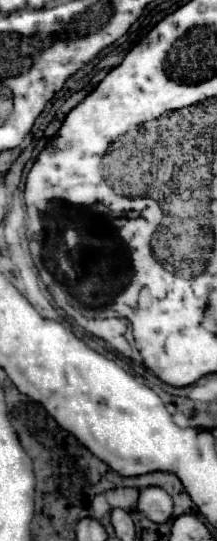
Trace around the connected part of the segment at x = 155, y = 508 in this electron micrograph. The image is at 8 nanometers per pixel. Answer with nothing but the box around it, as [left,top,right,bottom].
[139,487,173,523]

